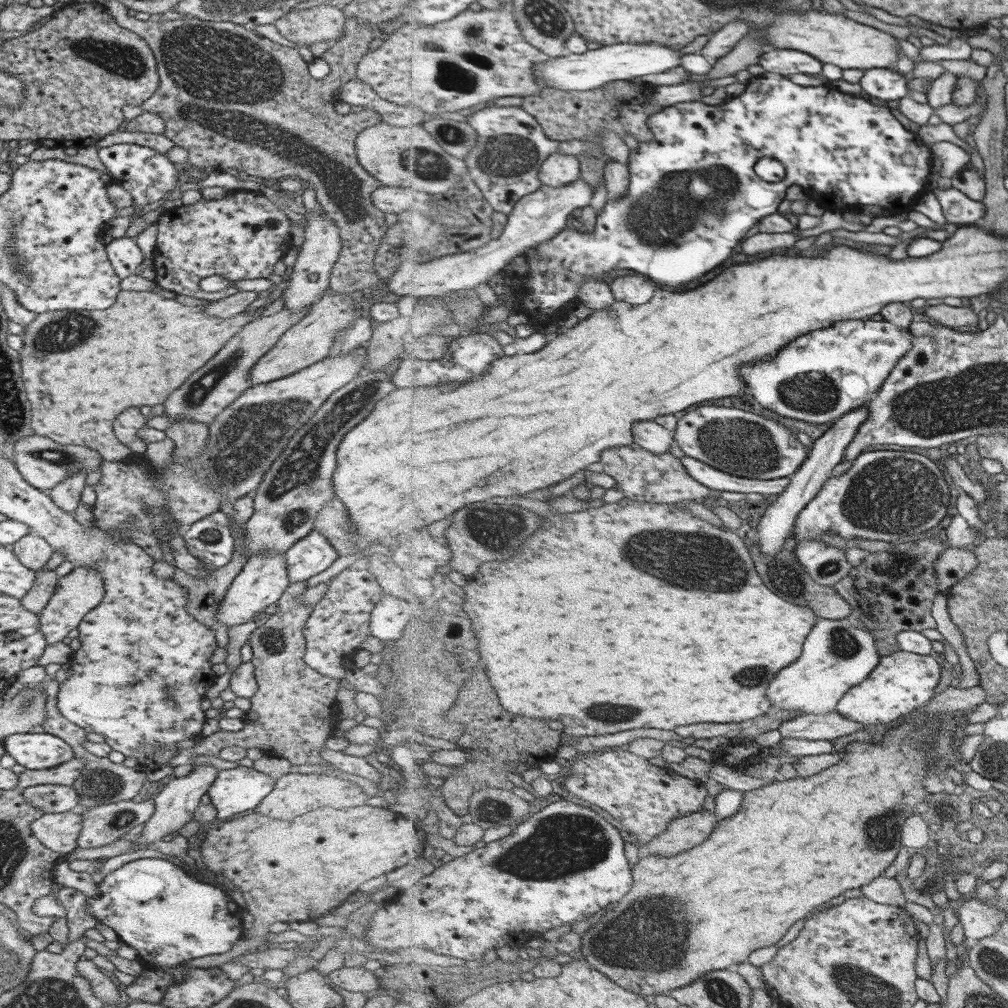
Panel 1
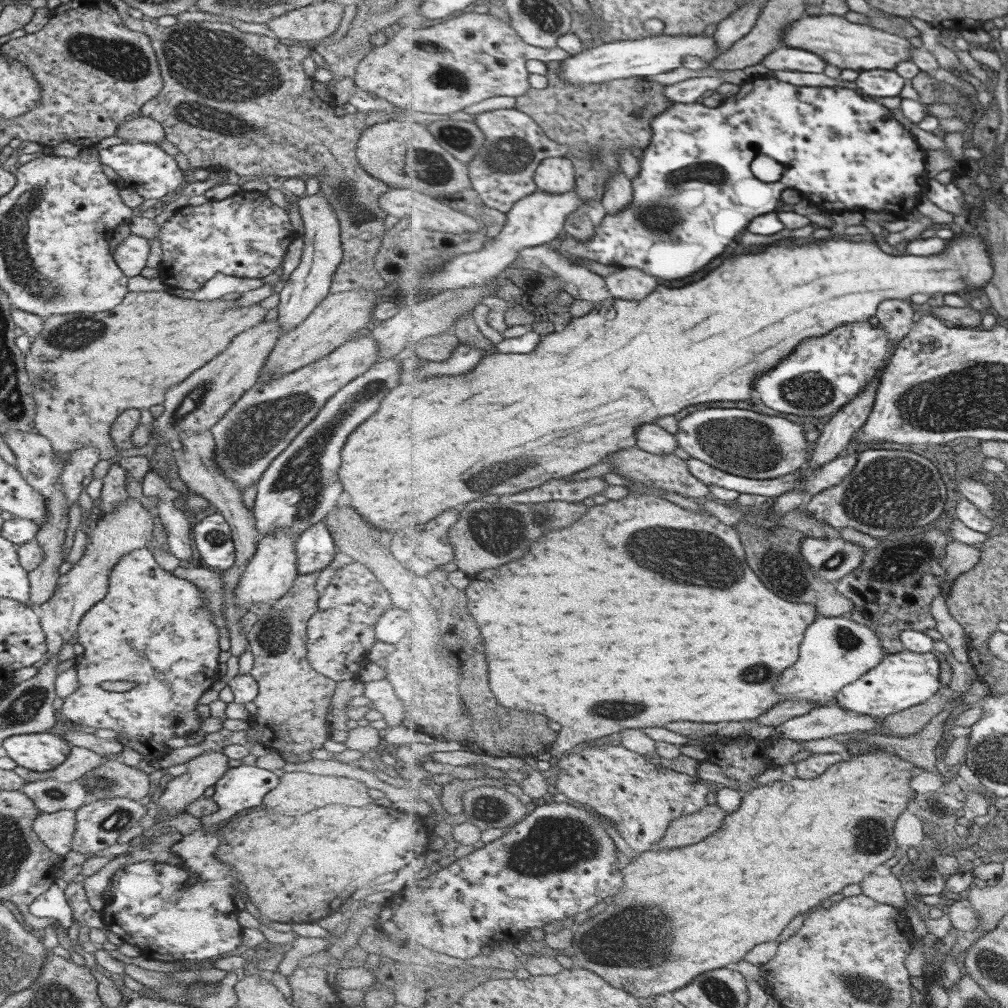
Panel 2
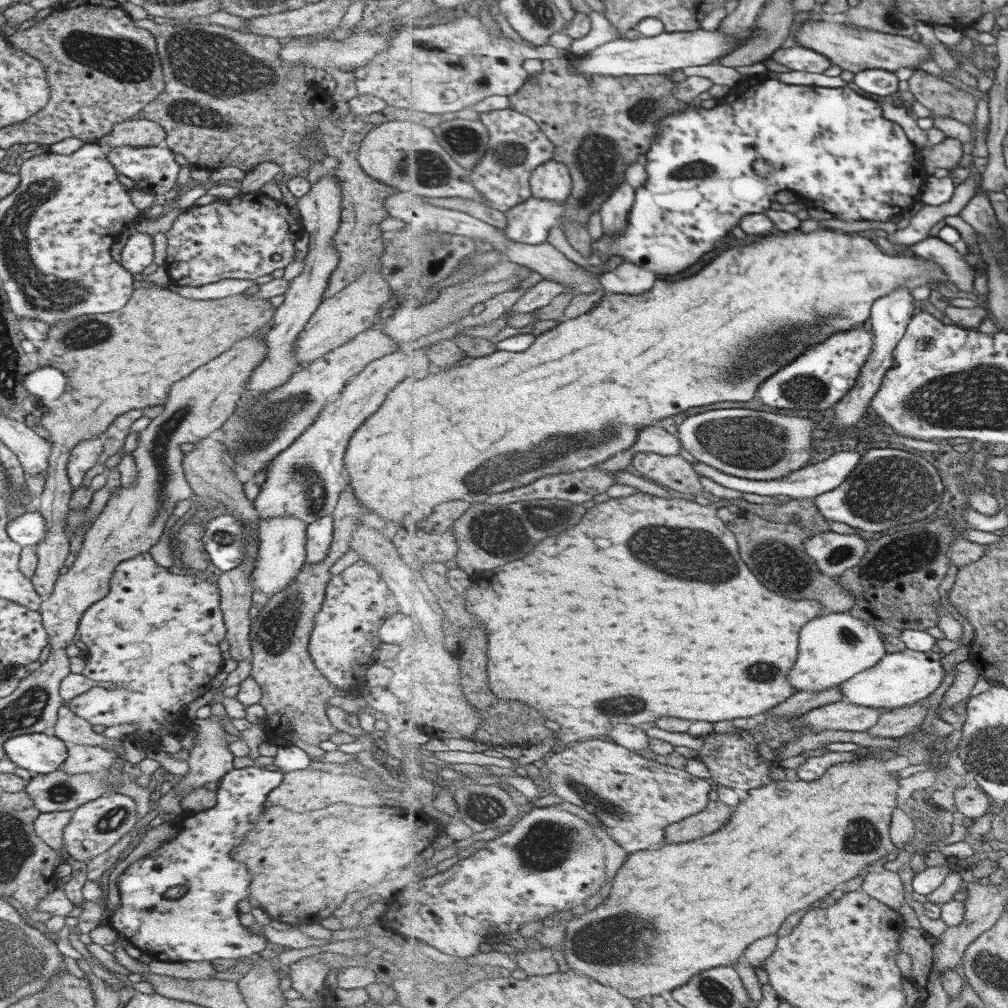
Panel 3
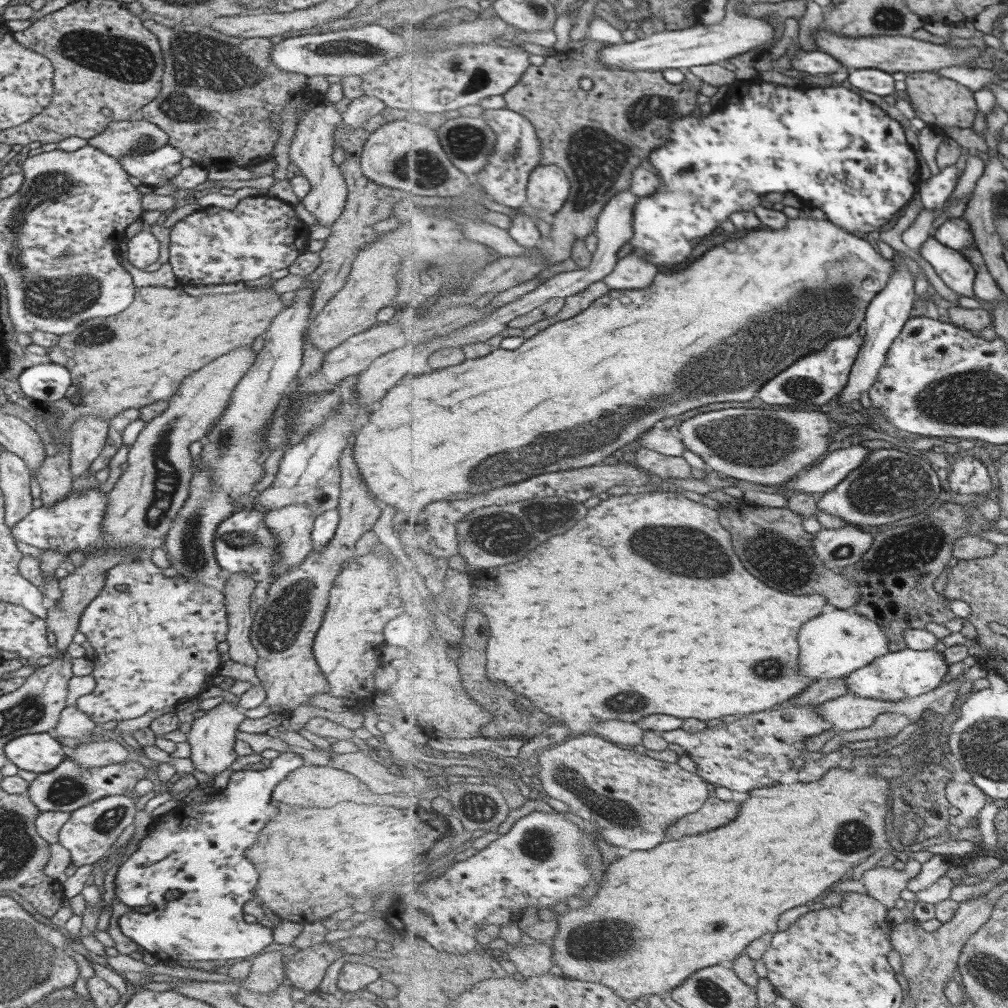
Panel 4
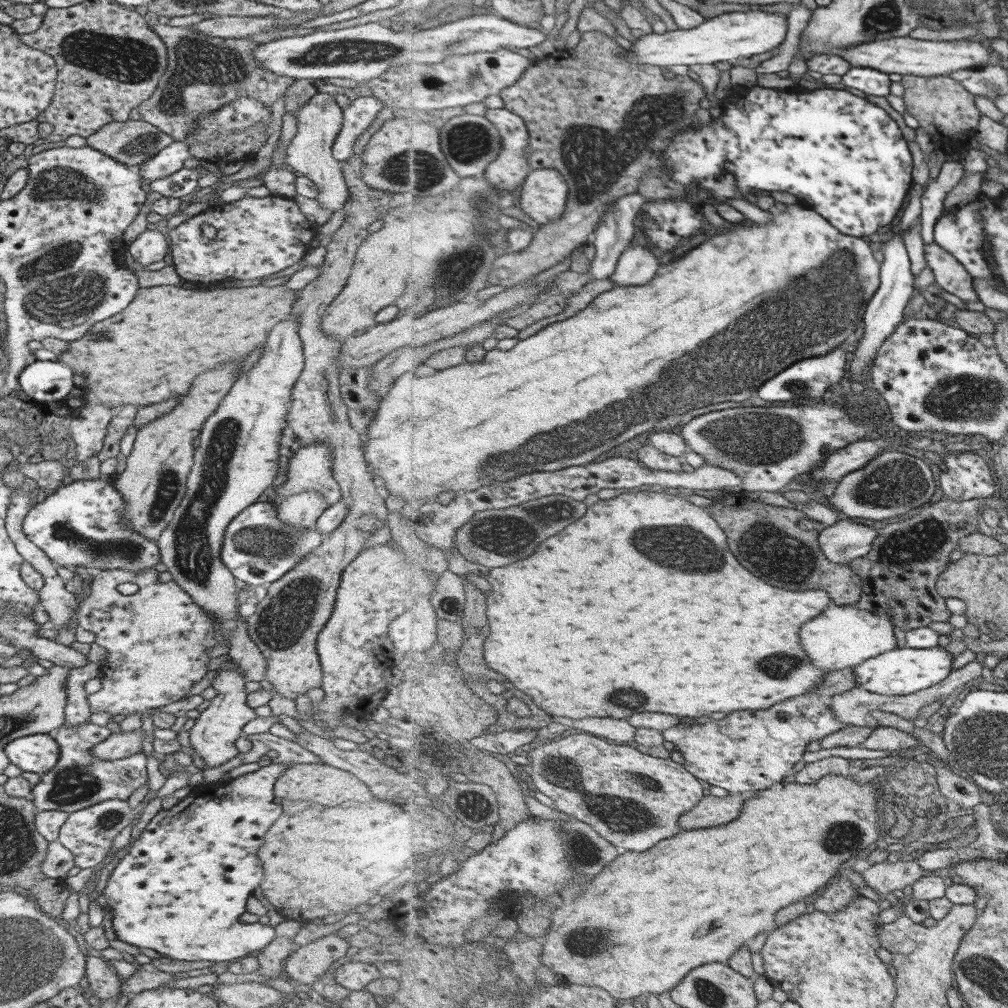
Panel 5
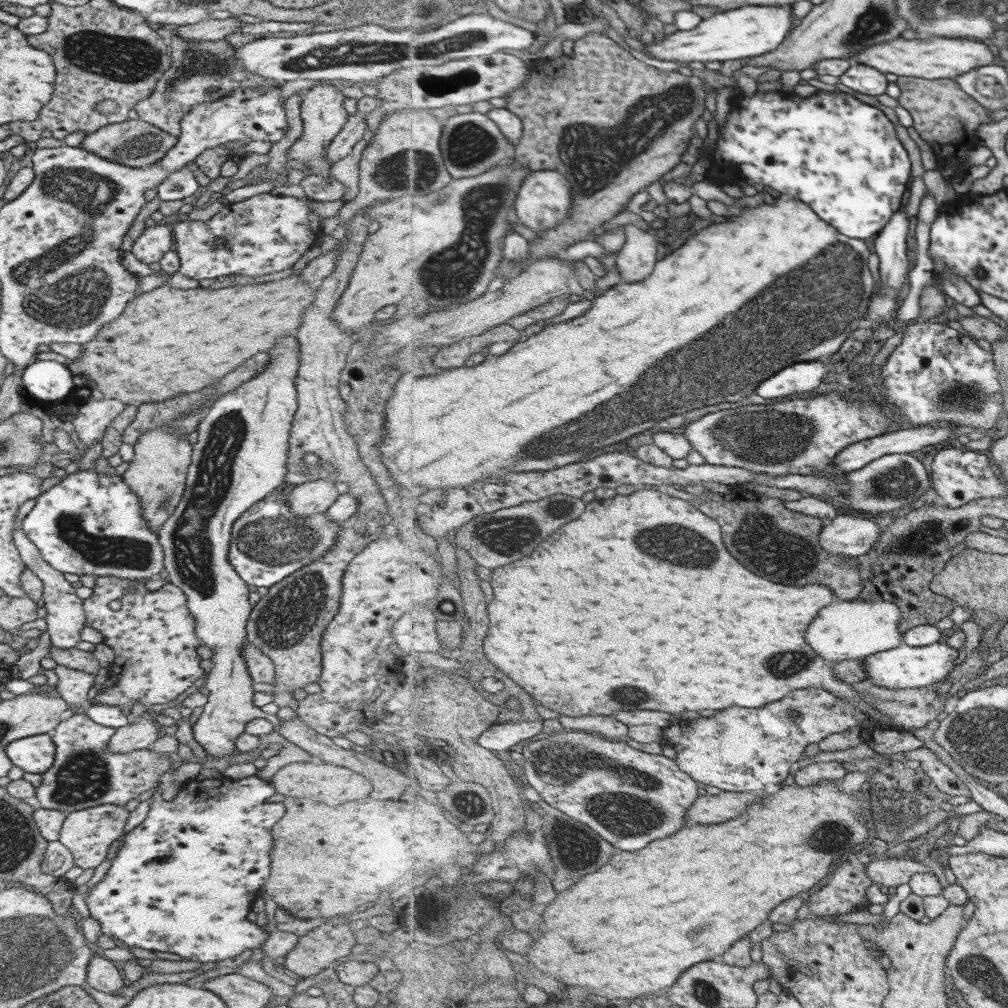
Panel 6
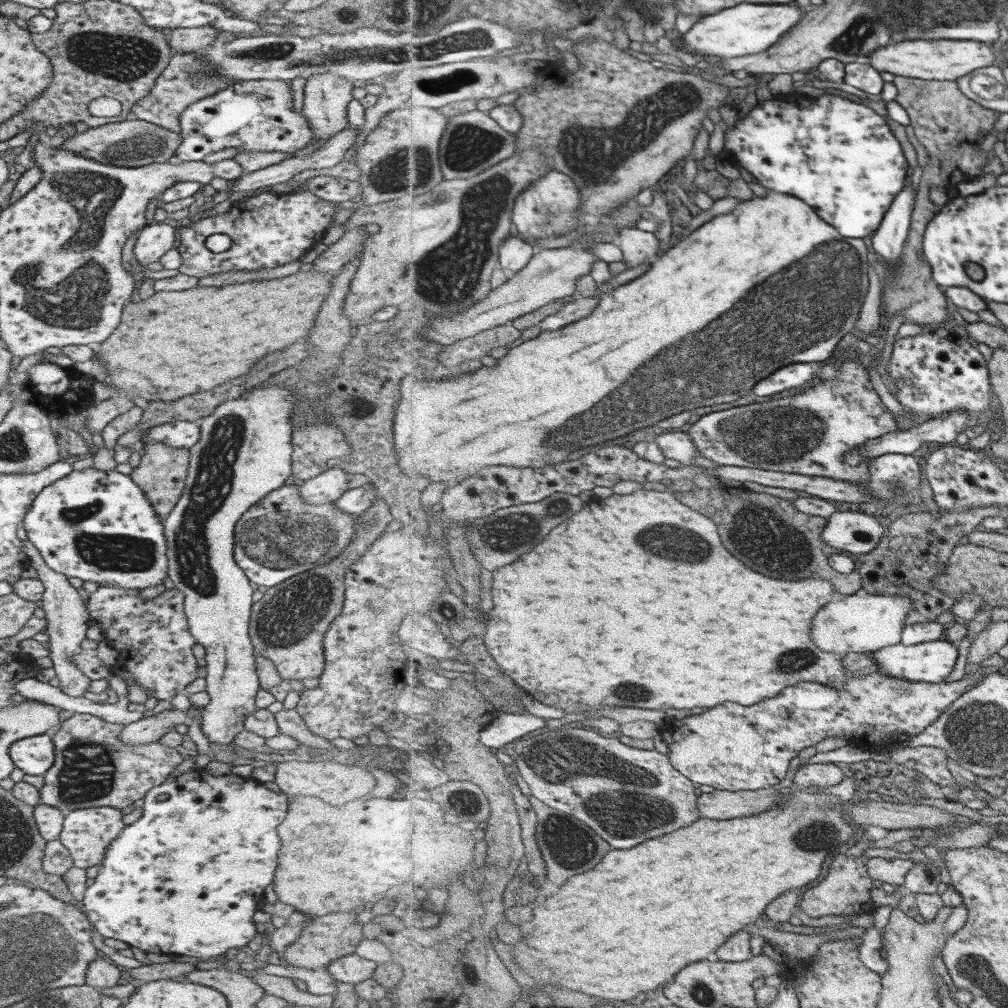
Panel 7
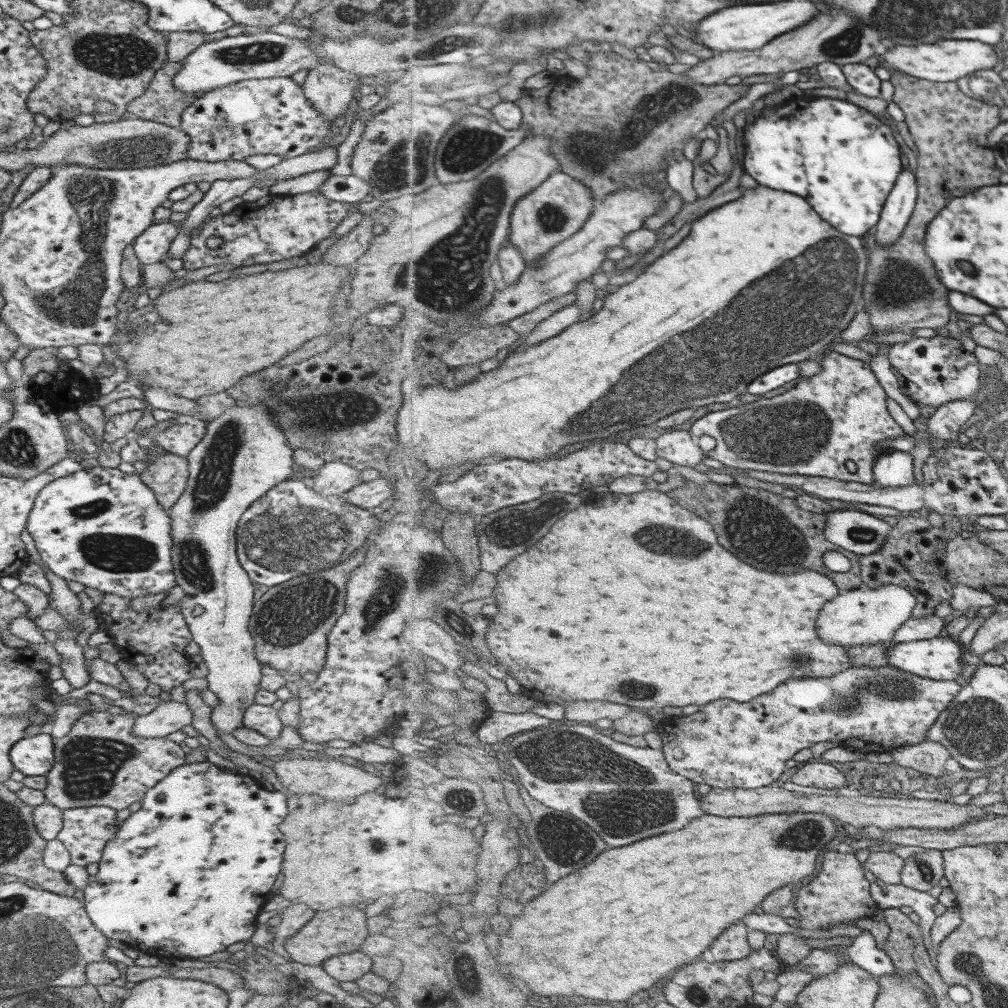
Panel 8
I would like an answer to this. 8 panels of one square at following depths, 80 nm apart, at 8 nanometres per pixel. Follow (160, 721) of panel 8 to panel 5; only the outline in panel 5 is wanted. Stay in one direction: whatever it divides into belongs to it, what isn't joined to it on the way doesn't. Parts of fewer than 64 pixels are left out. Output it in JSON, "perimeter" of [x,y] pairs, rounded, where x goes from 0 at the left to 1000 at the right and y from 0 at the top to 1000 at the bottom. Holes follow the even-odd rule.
{"perimeter":[[[140,722],[127,728],[114,723],[112,728],[105,732],[103,736],[91,741],[90,746],[99,755],[126,752],[127,750],[135,749],[141,744],[141,737],[145,732],[146,729],[141,727]]]}

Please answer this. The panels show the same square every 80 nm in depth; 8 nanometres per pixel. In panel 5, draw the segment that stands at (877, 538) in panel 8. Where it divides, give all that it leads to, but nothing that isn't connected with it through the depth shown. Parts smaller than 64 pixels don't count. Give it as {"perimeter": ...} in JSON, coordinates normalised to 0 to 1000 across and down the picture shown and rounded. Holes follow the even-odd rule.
{"perimeter":[[[843,514],[835,515],[827,522],[816,522],[814,543],[825,558],[843,560],[865,548],[869,534],[875,526],[865,522],[845,518]]]}

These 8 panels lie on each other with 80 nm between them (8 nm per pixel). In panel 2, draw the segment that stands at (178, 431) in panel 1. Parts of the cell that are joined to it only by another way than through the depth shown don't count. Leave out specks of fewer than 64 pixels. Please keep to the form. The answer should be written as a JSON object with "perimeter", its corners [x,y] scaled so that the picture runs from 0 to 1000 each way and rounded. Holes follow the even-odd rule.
{"perimeter":[[[208,427],[201,428],[185,428],[184,432],[178,437],[181,438],[181,445],[178,449],[173,450],[172,456],[178,464],[179,474],[190,488],[200,492],[202,496],[209,498],[212,506],[221,510],[227,523],[230,525],[230,534],[233,540],[233,559],[221,571],[223,579],[222,594],[222,611],[224,614],[225,624],[227,625],[229,642],[229,651],[238,651],[242,648],[247,636],[244,630],[240,629],[238,613],[246,607],[246,603],[237,603],[233,598],[232,584],[234,583],[238,570],[242,567],[246,557],[254,548],[257,539],[257,530],[254,526],[253,512],[244,501],[240,499],[241,486],[231,479],[231,476],[225,474],[223,470],[215,463],[213,456],[213,437]]]}

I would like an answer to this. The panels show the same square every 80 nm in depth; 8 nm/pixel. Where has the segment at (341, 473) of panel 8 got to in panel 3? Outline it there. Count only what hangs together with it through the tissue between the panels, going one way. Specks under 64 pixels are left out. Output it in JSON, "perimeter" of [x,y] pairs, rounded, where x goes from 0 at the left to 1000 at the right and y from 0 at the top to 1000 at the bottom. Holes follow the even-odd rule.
{"perimeter":[[[274,512],[259,514],[256,520],[256,548],[255,555],[249,565],[249,582],[265,593],[283,584],[297,568],[304,554],[304,523],[306,520],[296,516],[293,512]]]}

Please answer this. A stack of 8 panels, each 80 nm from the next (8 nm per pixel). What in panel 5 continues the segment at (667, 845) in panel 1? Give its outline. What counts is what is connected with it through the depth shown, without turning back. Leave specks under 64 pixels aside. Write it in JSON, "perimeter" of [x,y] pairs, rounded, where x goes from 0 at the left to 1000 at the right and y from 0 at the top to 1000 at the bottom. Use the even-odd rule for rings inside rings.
{"perimeter":[[[702,787],[689,804],[678,810],[676,819],[683,824],[724,817],[736,808],[740,796],[742,793],[734,787],[725,787],[718,792]]]}

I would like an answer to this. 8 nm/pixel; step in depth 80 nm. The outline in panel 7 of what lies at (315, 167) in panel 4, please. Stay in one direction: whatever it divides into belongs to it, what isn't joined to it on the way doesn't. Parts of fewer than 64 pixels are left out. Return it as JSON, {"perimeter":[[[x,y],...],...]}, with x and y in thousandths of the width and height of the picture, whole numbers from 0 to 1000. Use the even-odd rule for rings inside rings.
{"perimeter":[[[328,72],[313,73],[305,78],[300,110],[311,129],[310,147],[313,146],[313,143],[317,145],[334,131],[340,130],[346,125],[343,106],[350,98],[349,90],[352,86],[353,82],[347,82],[344,78]]]}

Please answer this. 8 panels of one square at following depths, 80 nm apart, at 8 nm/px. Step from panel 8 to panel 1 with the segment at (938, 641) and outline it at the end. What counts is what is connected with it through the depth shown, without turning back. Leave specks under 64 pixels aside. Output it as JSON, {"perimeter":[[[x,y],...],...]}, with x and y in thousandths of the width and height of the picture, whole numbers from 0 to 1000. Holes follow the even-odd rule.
{"perimeter":[[[895,645],[878,649],[862,674],[837,690],[831,706],[839,712],[861,719],[861,724],[867,724],[871,718],[889,716],[895,710],[901,711],[923,698],[930,690],[929,683],[935,677],[935,662],[936,658],[929,649],[916,650]]]}

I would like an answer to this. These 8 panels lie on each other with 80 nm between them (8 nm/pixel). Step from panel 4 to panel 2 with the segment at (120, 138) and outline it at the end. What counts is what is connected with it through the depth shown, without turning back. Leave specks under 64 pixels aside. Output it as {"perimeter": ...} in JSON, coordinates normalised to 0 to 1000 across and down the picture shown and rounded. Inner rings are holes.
{"perimeter":[[[143,114],[128,120],[124,119],[113,134],[135,142],[153,142],[164,139],[162,125],[156,119]]]}

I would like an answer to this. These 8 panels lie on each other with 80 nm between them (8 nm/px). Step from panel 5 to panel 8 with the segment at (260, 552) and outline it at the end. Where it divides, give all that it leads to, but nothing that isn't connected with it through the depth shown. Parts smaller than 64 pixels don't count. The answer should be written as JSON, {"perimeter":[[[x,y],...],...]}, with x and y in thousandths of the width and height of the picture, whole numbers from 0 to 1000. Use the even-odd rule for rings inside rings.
{"perimeter":[[[281,476],[241,508],[235,525],[235,553],[253,580],[271,582],[295,571],[333,562],[343,557],[368,533],[372,517],[377,514],[375,507],[346,500],[342,490],[317,491],[307,481],[303,476]]]}

